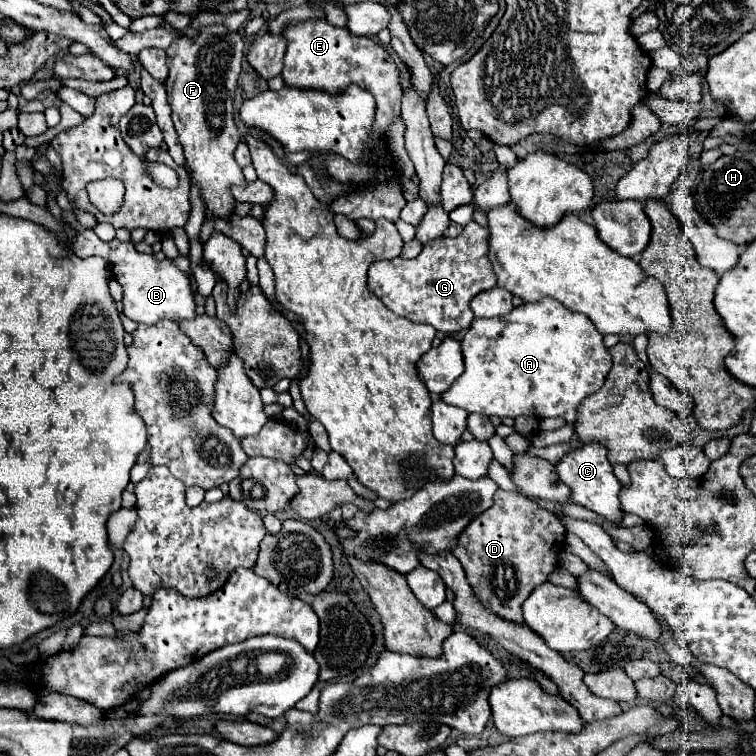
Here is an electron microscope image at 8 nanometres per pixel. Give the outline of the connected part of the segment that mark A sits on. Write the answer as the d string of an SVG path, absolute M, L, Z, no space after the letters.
M552 298L526 302L506 316L472 320L472 326L462 338L462 358L464 372L458 376L458 382L454 382L454 386L450 386L450 390L440 396L442 402L464 408L466 412L500 418L558 416L566 422L574 422L580 402L600 390L612 368L612 356L604 346L602 334L598 334L590 318L584 314L570 314L570 310Z

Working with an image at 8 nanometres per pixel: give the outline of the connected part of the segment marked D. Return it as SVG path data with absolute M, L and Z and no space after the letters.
M498 490L494 504L476 516L458 536L452 554L460 560L468 582L474 582L474 596L480 604L508 622L524 622L522 602L530 592L548 580L548 574L558 564L560 546L566 534L558 516L542 510L536 502Z

